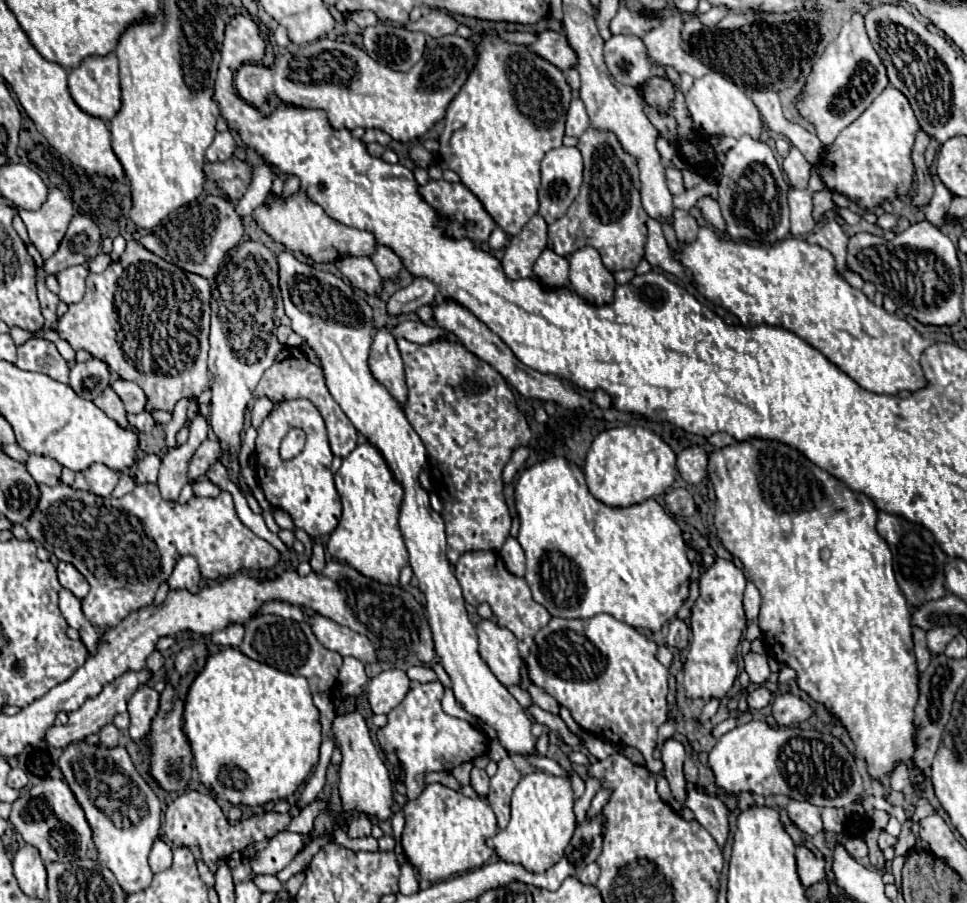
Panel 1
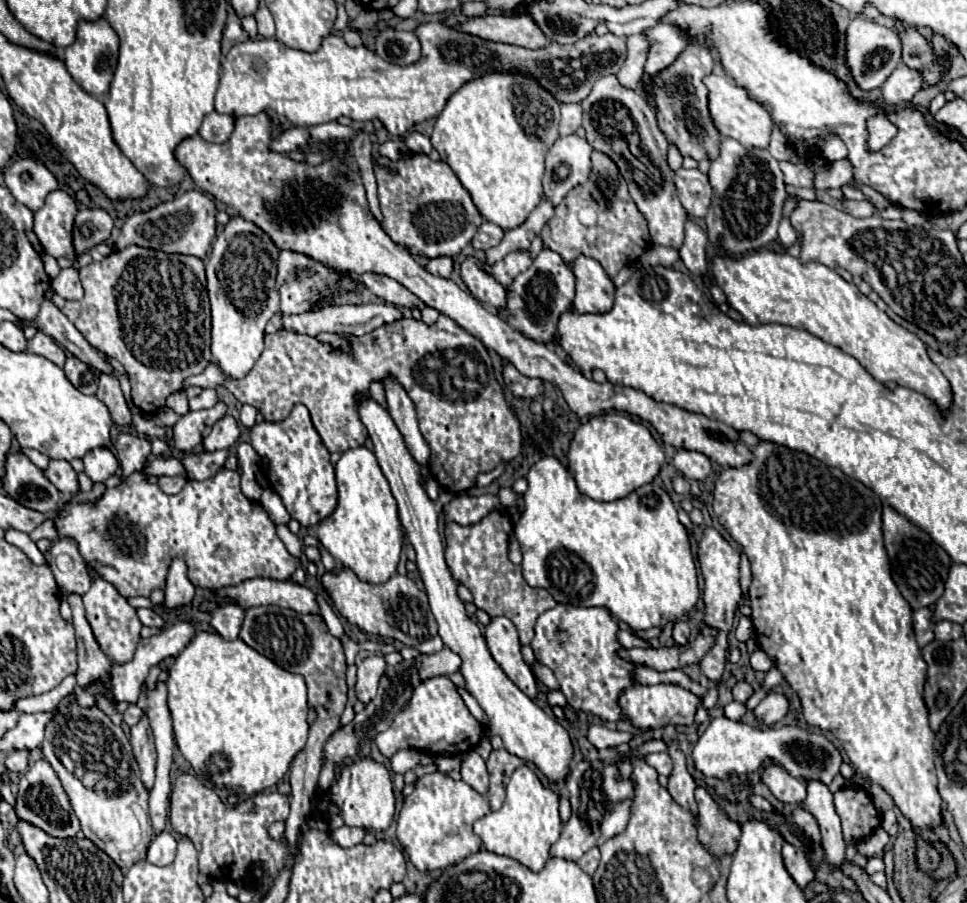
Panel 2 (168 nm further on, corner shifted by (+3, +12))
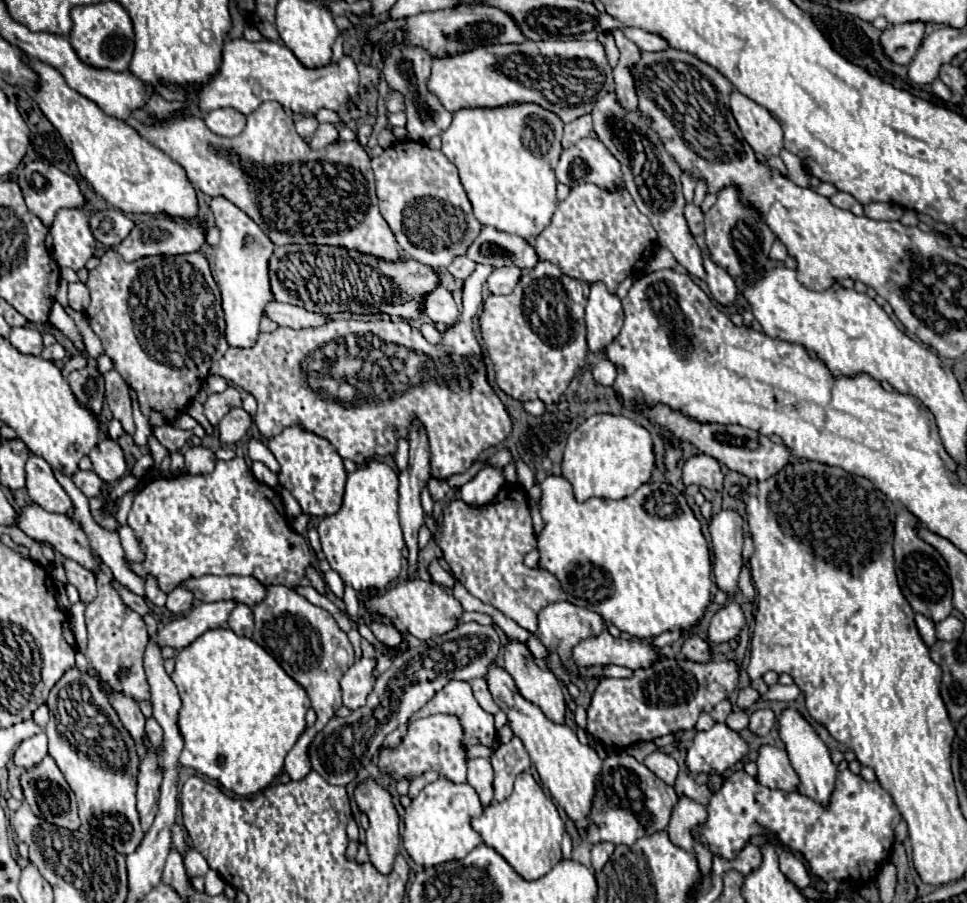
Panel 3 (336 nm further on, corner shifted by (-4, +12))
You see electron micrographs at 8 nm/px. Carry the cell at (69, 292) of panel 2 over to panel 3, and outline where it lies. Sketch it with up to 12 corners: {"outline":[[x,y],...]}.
{"outline":[[84,282],[68,284],[68,302],[74,310],[86,310],[90,292]]}

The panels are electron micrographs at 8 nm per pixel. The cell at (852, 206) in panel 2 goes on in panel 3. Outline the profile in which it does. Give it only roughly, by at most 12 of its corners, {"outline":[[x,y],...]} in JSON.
{"outline":[[838,192],[830,202],[856,216],[864,216],[862,204],[846,192]]}

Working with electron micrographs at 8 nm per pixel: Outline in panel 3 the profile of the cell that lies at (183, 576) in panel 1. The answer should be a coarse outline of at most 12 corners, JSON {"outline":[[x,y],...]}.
{"outline":[[178,586],[168,594],[166,608],[174,614],[194,606],[194,594]]}

